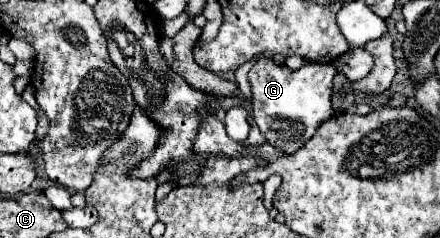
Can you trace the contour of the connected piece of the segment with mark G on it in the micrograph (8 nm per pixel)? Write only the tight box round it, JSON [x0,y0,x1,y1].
[249,57,337,155]

